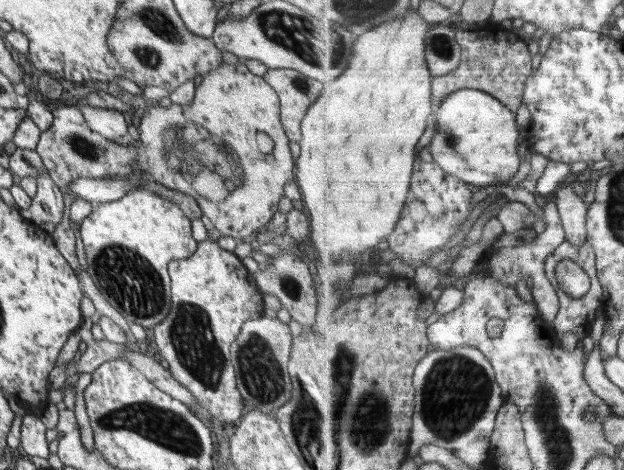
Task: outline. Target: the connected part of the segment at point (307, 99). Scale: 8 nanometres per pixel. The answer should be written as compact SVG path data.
M269 69L263 79L277 92L280 122L289 141L297 145L302 138L302 119L308 107L315 103L322 85L295 70Z

